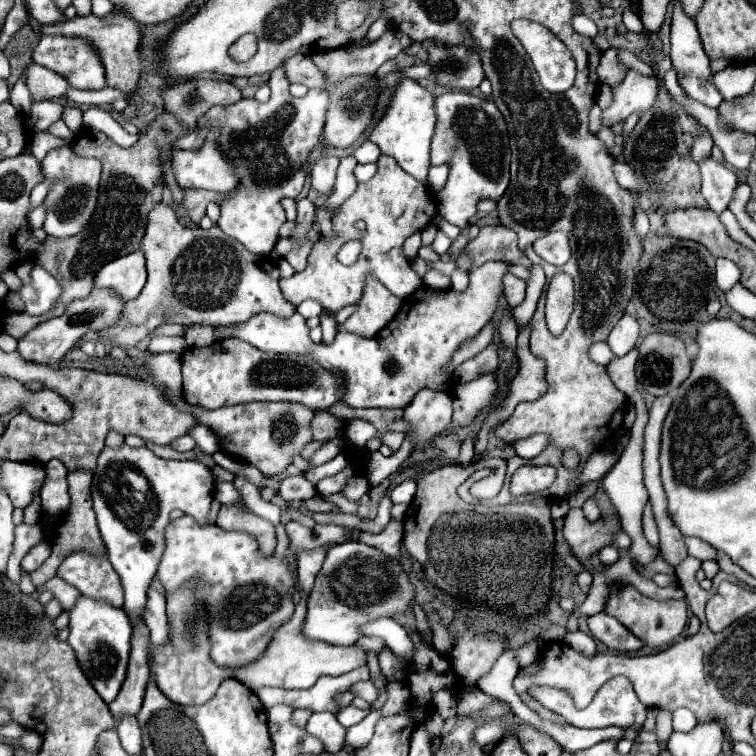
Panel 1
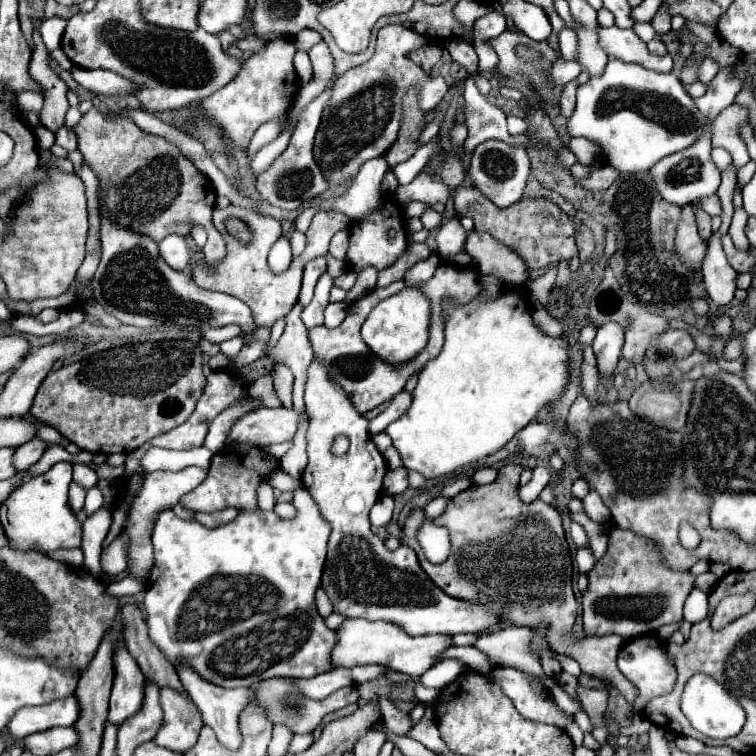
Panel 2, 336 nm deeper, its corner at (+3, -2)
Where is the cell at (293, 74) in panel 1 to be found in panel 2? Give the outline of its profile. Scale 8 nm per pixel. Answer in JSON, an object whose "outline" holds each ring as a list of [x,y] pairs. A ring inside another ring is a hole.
{"outline":[[[384,26],[378,30],[374,56],[334,80],[330,86],[332,98],[322,112],[322,122],[314,142],[314,158],[330,184],[350,180],[366,160],[382,156],[396,142],[404,120],[402,100],[406,90],[418,86],[418,106],[422,106],[422,112],[430,112],[444,98],[448,92],[446,80],[442,76],[428,76],[406,56],[426,44],[426,36],[406,26]]]}

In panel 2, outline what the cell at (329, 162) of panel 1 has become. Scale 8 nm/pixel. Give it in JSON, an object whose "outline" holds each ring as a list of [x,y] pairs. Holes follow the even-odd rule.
{"outline":[[[382,156],[372,158],[370,162],[366,162],[366,166],[362,166],[362,170],[358,170],[358,174],[352,178],[352,182],[344,194],[330,198],[330,200],[322,200],[322,202],[310,206],[308,210],[304,210],[296,218],[296,230],[306,232],[314,214],[322,212],[322,210],[342,212],[350,220],[356,220],[364,214],[376,210],[378,202],[380,202],[380,184],[382,184],[386,170],[388,170],[388,162]]]}

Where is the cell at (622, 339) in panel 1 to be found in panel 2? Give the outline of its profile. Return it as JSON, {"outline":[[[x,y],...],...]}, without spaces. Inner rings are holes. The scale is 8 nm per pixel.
{"outline":[[[608,322],[598,328],[598,334],[594,338],[592,350],[598,360],[598,372],[602,382],[612,378],[616,364],[622,356],[622,346],[624,346],[624,332],[618,322]]]}

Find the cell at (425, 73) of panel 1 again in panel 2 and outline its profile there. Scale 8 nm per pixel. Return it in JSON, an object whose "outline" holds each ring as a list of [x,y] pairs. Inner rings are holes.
{"outline":[[[468,78],[468,86],[464,86],[464,124],[468,128],[468,138],[462,146],[464,156],[490,138],[506,142],[514,138],[506,130],[506,114],[480,94],[474,78]]]}

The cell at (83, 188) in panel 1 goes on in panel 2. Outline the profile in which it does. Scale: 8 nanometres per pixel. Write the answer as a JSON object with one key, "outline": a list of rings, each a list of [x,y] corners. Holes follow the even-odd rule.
{"outline":[[[62,126],[56,132],[56,144],[62,146],[62,148],[66,148],[68,152],[72,152],[72,150],[76,150],[76,134],[72,130],[68,130],[68,128]]]}

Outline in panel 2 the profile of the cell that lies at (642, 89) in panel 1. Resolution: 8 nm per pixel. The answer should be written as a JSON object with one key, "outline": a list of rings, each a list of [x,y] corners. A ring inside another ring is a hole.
{"outline":[[[608,60],[602,76],[590,78],[578,88],[576,110],[568,118],[568,134],[594,140],[610,166],[626,174],[636,174],[648,172],[660,158],[686,150],[686,146],[692,146],[706,130],[710,130],[712,146],[726,148],[732,154],[734,166],[744,166],[750,156],[746,154],[740,128],[748,122],[748,108],[736,102],[722,110],[714,120],[702,116],[674,72],[662,74],[638,64]]]}

